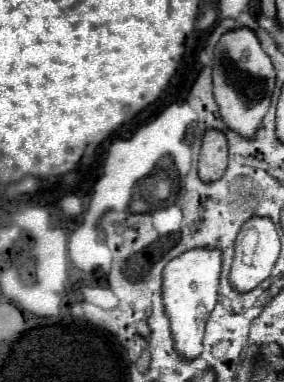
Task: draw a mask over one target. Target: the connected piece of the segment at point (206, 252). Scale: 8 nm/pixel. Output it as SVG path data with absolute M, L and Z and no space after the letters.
M190 249L176 259L172 259L164 267L164 307L166 315L170 317L172 335L176 341L176 351L184 357L192 359L202 351L202 337L204 325L208 315L212 313L218 301L218 285L220 285L220 271L222 271L222 251L220 249Z

